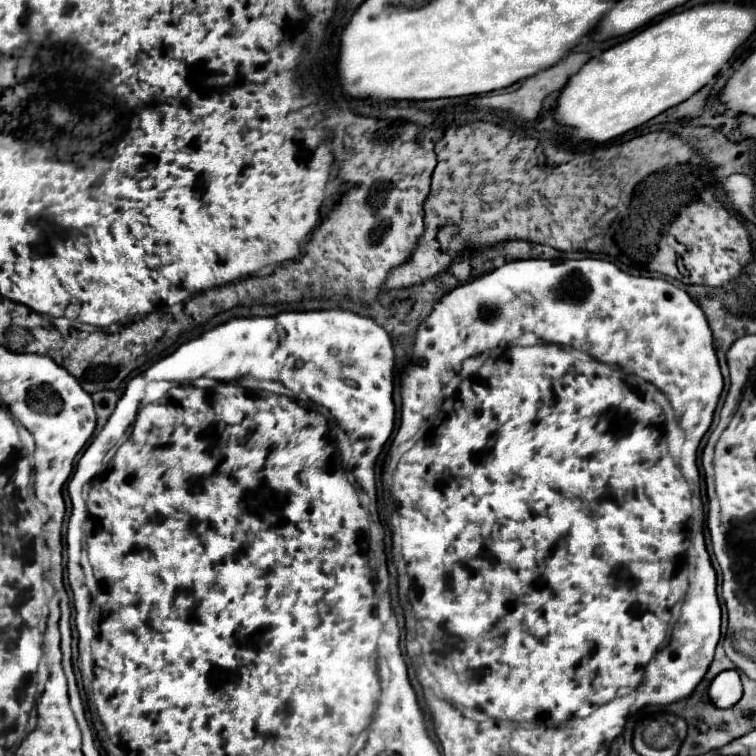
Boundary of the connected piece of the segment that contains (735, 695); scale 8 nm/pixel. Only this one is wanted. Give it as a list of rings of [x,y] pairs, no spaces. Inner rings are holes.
[[[735,669],[719,673],[709,687],[709,699],[719,709],[733,707],[743,695],[743,687],[739,681],[739,673]]]

